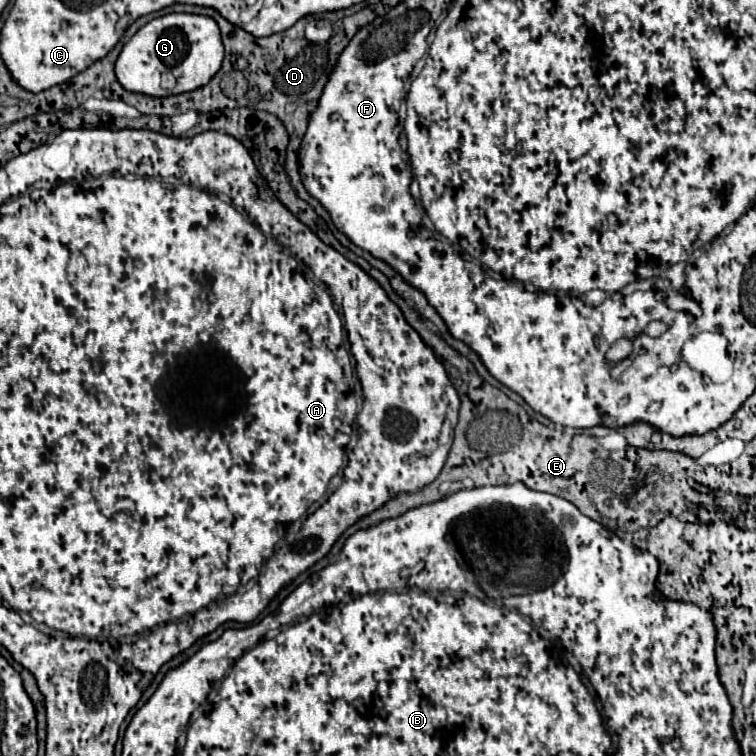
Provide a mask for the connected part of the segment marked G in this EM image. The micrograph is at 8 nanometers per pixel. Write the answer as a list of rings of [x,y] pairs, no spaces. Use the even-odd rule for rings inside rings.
[[[167,14],[147,22],[123,46],[115,62],[115,74],[119,84],[129,92],[165,98],[205,86],[219,72],[221,62],[223,42],[219,26],[213,18],[197,14]],[[171,78],[175,84],[167,88]]]

